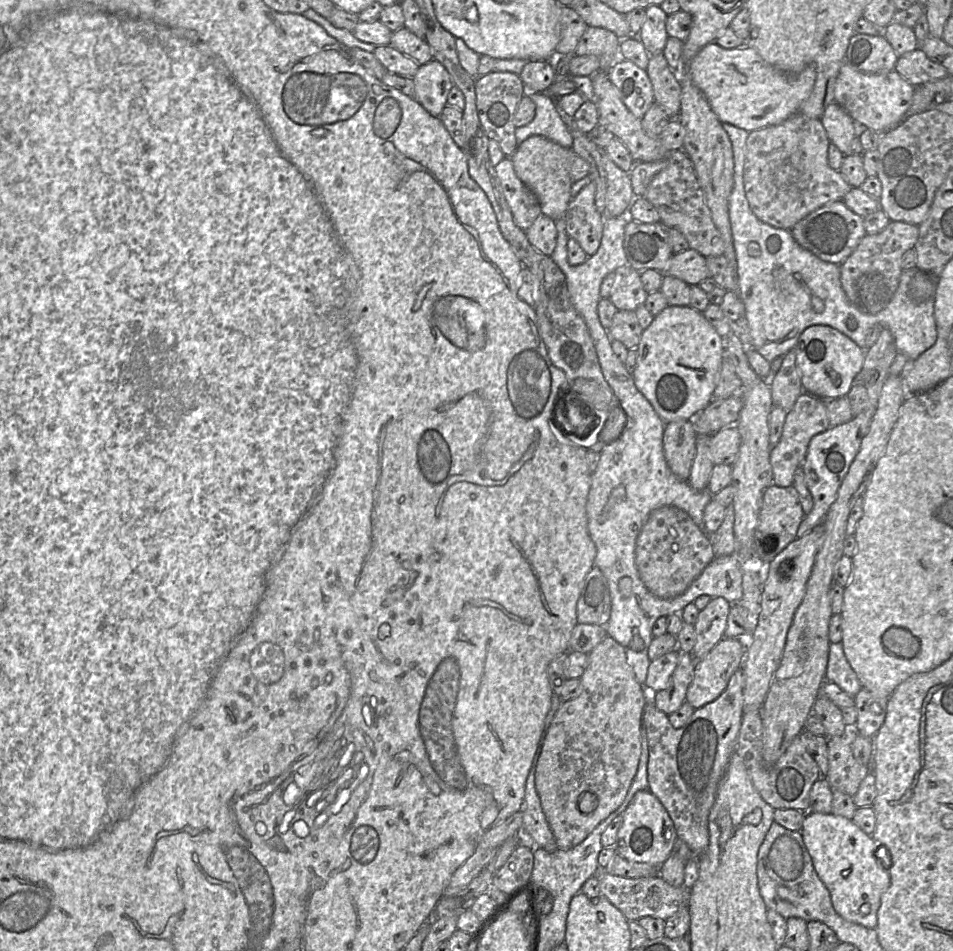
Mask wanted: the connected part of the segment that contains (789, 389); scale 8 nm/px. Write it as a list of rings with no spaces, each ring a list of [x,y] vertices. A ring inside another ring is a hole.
[[[794,349],[784,355],[779,370],[772,373],[769,386],[774,405],[787,411],[793,407],[797,398],[804,392]]]

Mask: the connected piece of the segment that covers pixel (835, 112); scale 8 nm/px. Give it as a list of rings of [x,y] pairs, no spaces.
[[[833,102],[826,107],[820,121],[830,143],[837,146],[844,155],[851,155],[851,142],[855,138],[852,117],[839,104]]]

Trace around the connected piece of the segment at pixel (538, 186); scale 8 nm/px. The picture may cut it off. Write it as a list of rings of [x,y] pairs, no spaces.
[[[539,135],[530,136],[518,144],[516,152],[511,157],[514,170],[519,179],[537,196],[542,214],[553,220],[565,218],[571,197],[571,167],[575,158],[571,148]]]

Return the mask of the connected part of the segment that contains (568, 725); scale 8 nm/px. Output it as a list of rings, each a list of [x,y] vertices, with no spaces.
[[[611,636],[606,637],[588,653],[588,666],[580,678],[582,691],[573,699],[563,701],[557,710],[544,737],[540,756],[535,770],[536,790],[540,798],[543,812],[553,832],[557,846],[561,850],[569,850],[580,844],[596,826],[605,820],[624,801],[630,785],[635,777],[641,755],[641,727],[646,705],[644,685],[636,679],[632,667],[628,664],[626,653],[621,644]]]

